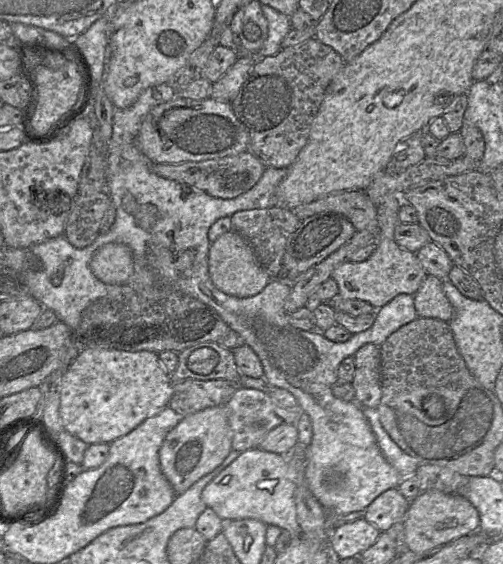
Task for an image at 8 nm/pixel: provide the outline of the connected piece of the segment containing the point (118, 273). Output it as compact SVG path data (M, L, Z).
M105 244L91 258L90 269L106 284L127 284L134 273L132 252L124 244Z

